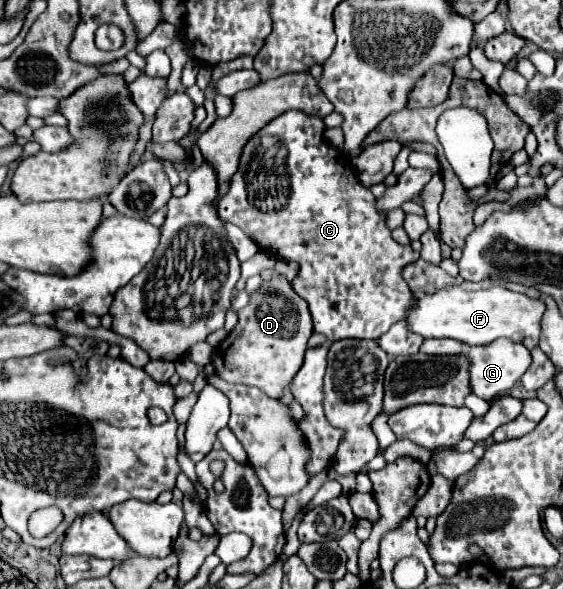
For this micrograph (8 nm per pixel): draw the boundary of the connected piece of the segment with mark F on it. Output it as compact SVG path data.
M485 279L479 283L463 281L457 287L441 289L433 295L413 293L419 303L415 311L407 317L411 331L421 337L431 339L455 339L467 345L489 345L499 337L523 343L527 349L539 345L541 337L541 317L545 313L545 303L541 299L527 297L523 293L509 291L507 287Z

